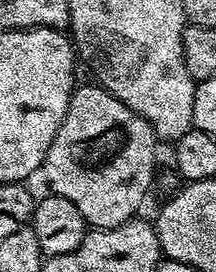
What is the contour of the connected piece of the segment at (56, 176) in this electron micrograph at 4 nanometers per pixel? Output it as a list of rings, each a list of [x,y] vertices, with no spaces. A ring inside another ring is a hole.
[[[96,83],[78,84],[73,90],[67,111],[63,115],[63,123],[59,123],[59,131],[55,131],[55,139],[51,139],[51,147],[45,156],[43,174],[56,196],[67,199],[79,207],[79,215],[83,215],[86,226],[93,229],[114,229],[126,225],[138,216],[137,208],[145,201],[149,188],[153,185],[153,172],[157,169],[157,148],[159,142],[151,123],[143,119],[127,103],[115,99],[110,93]]]

